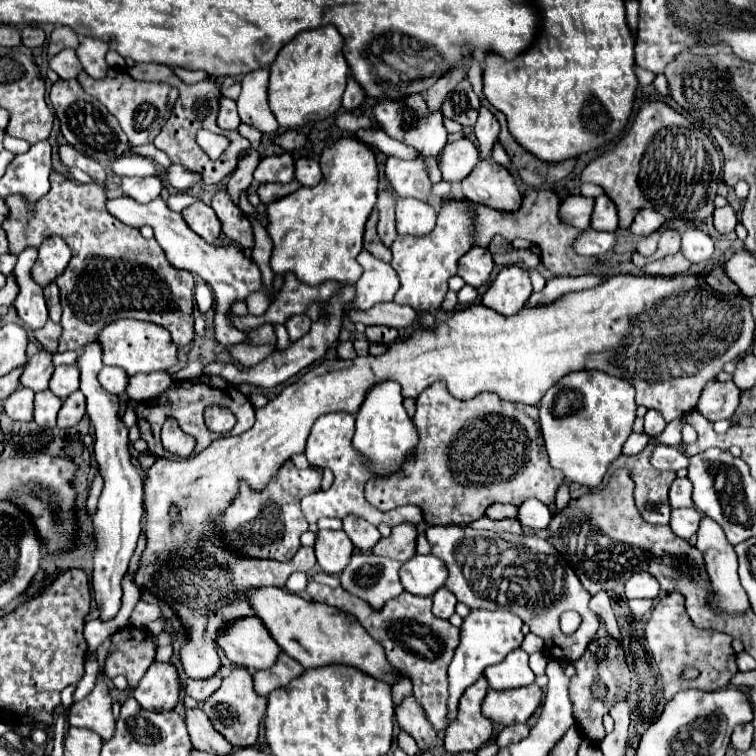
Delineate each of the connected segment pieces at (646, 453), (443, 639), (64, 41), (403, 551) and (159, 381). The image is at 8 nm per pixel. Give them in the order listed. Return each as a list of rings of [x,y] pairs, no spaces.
[[[648,443],[634,457],[622,455],[616,461],[616,467],[624,467],[630,471],[630,475],[636,483],[634,497],[636,497],[636,505],[638,505],[642,517],[648,523],[666,525],[670,521],[668,489],[670,489],[672,481],[676,479],[676,473],[652,469],[652,463],[650,463],[652,449],[654,449],[654,443]]]
[[[312,581],[308,583],[306,591],[314,601],[334,605],[340,611],[352,613],[362,623],[362,627],[384,647],[388,661],[392,661],[392,665],[396,665],[396,669],[412,681],[414,695],[422,703],[426,717],[430,717],[430,723],[436,729],[448,727],[448,665],[452,661],[454,649],[460,643],[460,637],[458,637],[460,629],[450,625],[450,621],[444,621],[432,615],[430,597],[416,597],[404,591],[398,597],[390,599],[380,611],[374,611],[366,601],[360,601],[356,595],[350,595],[342,587],[332,589],[328,585],[320,585]]]
[[[56,27],[50,35],[50,41],[48,41],[48,57],[54,57],[56,53],[60,53],[66,47],[76,49],[76,45],[78,45],[78,35],[72,29]]]
[[[402,523],[392,529],[392,535],[386,539],[380,539],[374,549],[374,555],[396,559],[400,563],[408,561],[416,555],[416,529],[410,523]]]
[[[156,371],[150,375],[134,375],[128,381],[128,397],[132,401],[146,401],[166,393],[172,387],[172,377],[166,371]]]

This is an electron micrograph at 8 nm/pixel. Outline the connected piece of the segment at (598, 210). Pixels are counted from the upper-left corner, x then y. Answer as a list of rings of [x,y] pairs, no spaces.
[[[608,195],[596,197],[596,205],[594,205],[590,227],[596,229],[596,231],[616,231],[618,229],[616,205]]]

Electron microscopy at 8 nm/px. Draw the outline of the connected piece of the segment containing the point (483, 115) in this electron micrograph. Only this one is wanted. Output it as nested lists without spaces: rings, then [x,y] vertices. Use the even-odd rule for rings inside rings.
[[[482,105],[480,113],[478,113],[478,121],[474,125],[474,133],[476,133],[476,139],[480,143],[480,157],[486,157],[490,153],[494,141],[498,139],[498,129],[500,127],[498,127],[498,121],[492,115],[492,111]]]

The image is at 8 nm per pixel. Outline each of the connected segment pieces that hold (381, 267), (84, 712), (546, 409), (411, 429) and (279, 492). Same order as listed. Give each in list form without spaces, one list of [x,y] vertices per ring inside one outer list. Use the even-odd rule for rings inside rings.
[[[362,251],[358,257],[364,273],[356,281],[356,297],[354,307],[356,309],[370,309],[372,305],[380,301],[392,301],[398,289],[398,277],[392,267],[376,257],[372,257],[368,251]]]
[[[96,681],[94,691],[82,701],[70,705],[68,709],[70,727],[84,727],[98,733],[104,741],[114,735],[114,717],[112,717],[112,699],[108,685]]]
[[[576,371],[564,375],[556,385],[548,389],[546,397],[540,401],[540,427],[546,441],[550,465],[554,469],[560,469],[568,481],[598,487],[608,471],[608,465],[620,457],[622,445],[632,433],[634,417],[636,417],[636,403],[632,383],[618,379],[614,375],[606,375],[602,371]]]
[[[384,381],[366,393],[366,399],[356,413],[356,433],[352,445],[370,459],[370,467],[378,477],[398,471],[408,453],[416,447],[416,427],[412,425],[402,401],[404,397],[400,393],[400,385],[396,381]]]
[[[286,461],[260,493],[248,489],[248,485],[240,485],[240,493],[232,505],[214,519],[214,525],[204,533],[204,539],[210,539],[218,547],[236,551],[240,557],[288,561],[300,549],[300,535],[308,529],[308,521],[300,511],[300,499],[308,493],[320,491],[320,481],[320,471],[296,469],[292,461]]]

